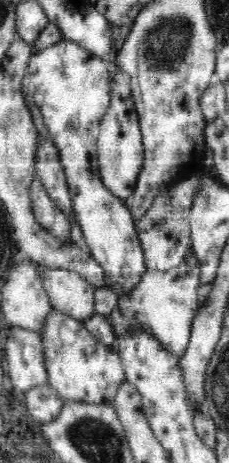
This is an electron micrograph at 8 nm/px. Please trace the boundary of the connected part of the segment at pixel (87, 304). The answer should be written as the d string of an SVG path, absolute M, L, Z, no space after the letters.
M45 269L42 283L53 309L85 322L94 314L95 287L68 269Z

